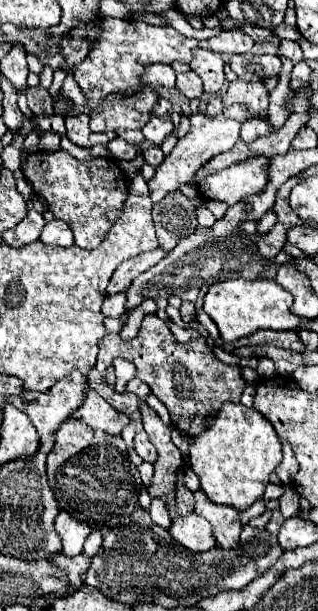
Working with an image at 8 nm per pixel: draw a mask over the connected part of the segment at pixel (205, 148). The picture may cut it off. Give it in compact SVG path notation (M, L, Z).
M230 106L226 108L222 114L218 114L216 118L208 118L206 114L192 114L190 116L190 122L192 122L192 128L190 132L178 140L178 144L174 146L174 150L164 158L164 162L156 168L156 174L154 178L148 180L148 188L150 188L150 198L152 202L160 202L168 192L172 190L178 190L182 184L188 184L192 180L192 176L196 174L196 170L206 164L210 158L218 156L220 152L226 152L230 150L236 140L238 140L238 134L240 134L240 126L242 122L246 122L252 114L244 108L244 106Z

